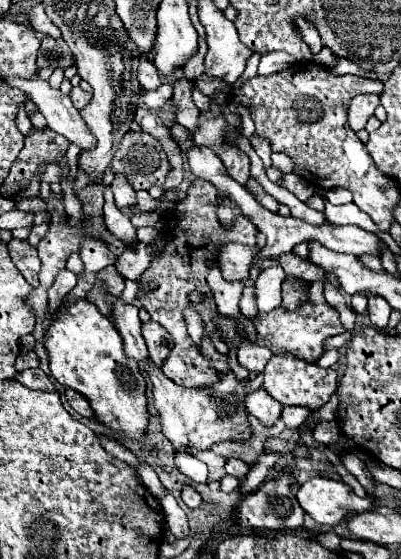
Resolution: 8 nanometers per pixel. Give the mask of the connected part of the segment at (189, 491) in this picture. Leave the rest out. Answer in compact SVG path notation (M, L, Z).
M192 485L182 487L182 499L188 507L200 507L202 505L202 495Z

